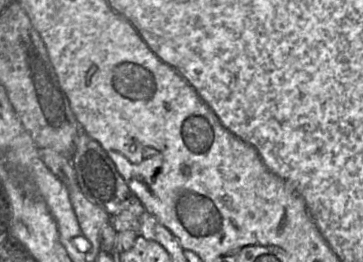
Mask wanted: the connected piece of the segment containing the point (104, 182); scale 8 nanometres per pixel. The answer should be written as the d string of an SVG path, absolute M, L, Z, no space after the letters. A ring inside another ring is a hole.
M83 130L74 139L71 163L76 174L77 184L82 193L110 216L118 215L122 211L129 211L135 216L141 217L145 212L144 206L129 189L106 151Z

